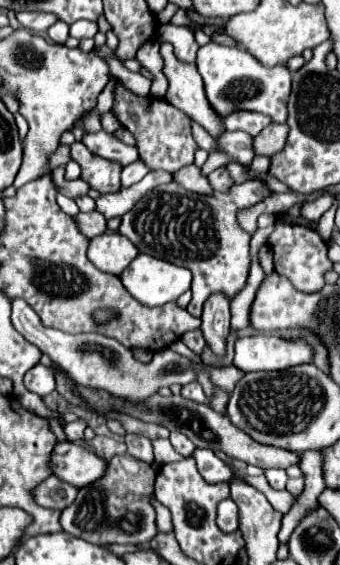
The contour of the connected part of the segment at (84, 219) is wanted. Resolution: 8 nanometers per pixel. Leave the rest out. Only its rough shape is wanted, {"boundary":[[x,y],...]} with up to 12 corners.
{"boundary":[[98,211],[78,213],[86,237],[106,233],[106,217]]}

